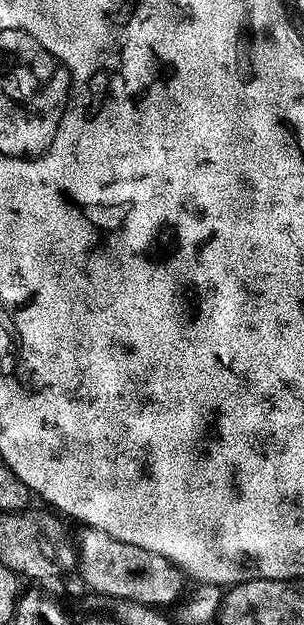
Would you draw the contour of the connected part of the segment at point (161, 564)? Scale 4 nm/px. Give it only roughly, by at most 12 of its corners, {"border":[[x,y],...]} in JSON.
{"border":[[92,526],[77,534],[88,591],[160,607],[185,575]]}

